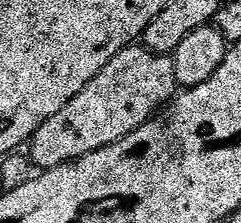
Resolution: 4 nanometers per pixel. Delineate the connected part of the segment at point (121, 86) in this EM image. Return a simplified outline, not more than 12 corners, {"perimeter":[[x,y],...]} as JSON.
{"perimeter":[[125,47],[28,144],[47,171],[136,133],[179,91]]}

